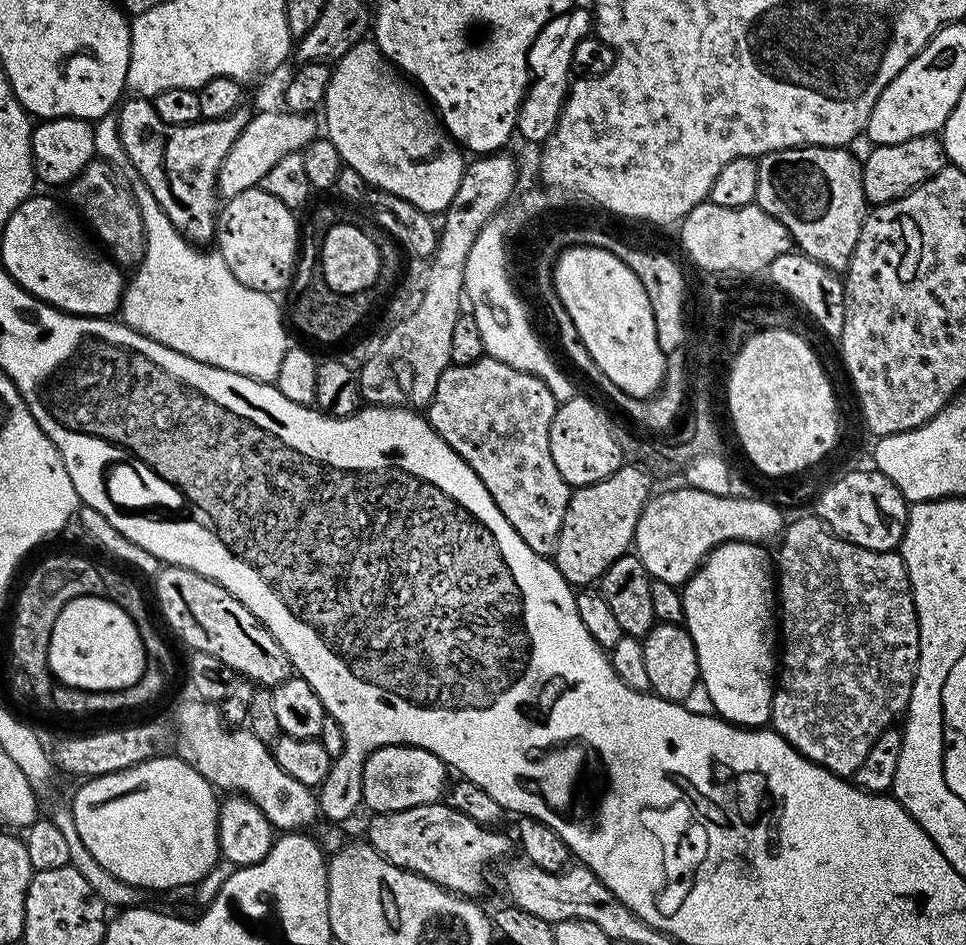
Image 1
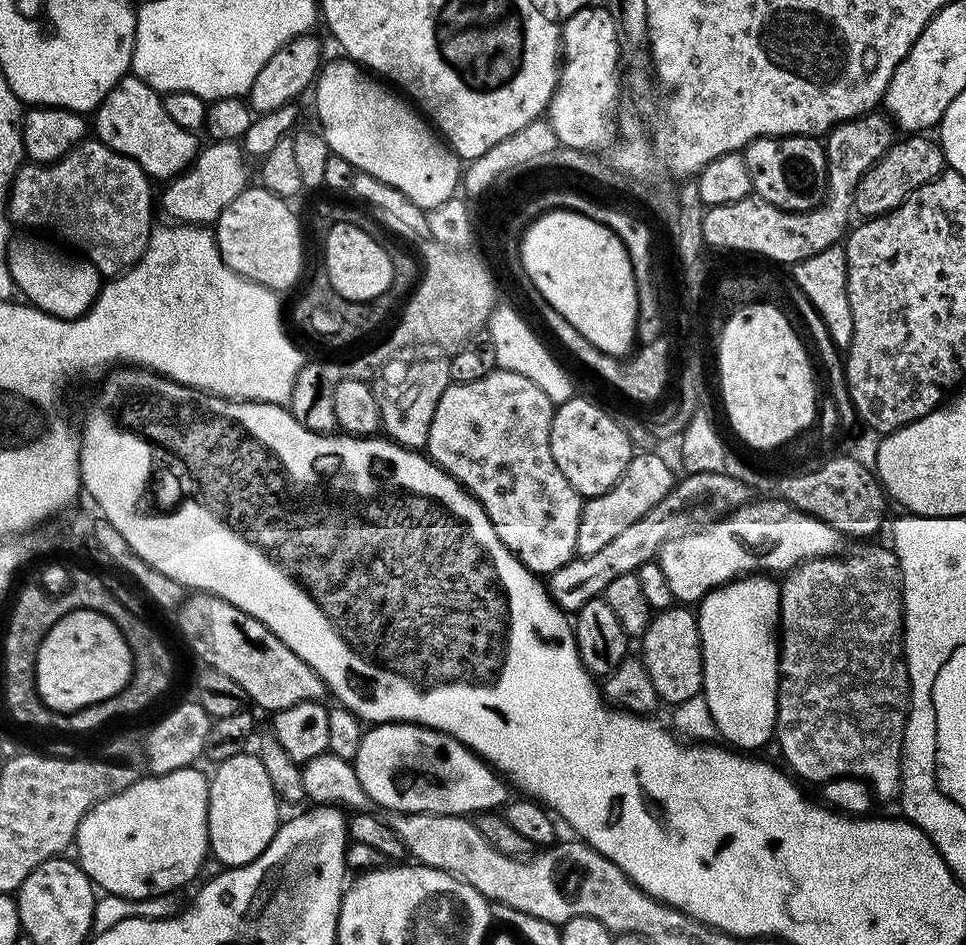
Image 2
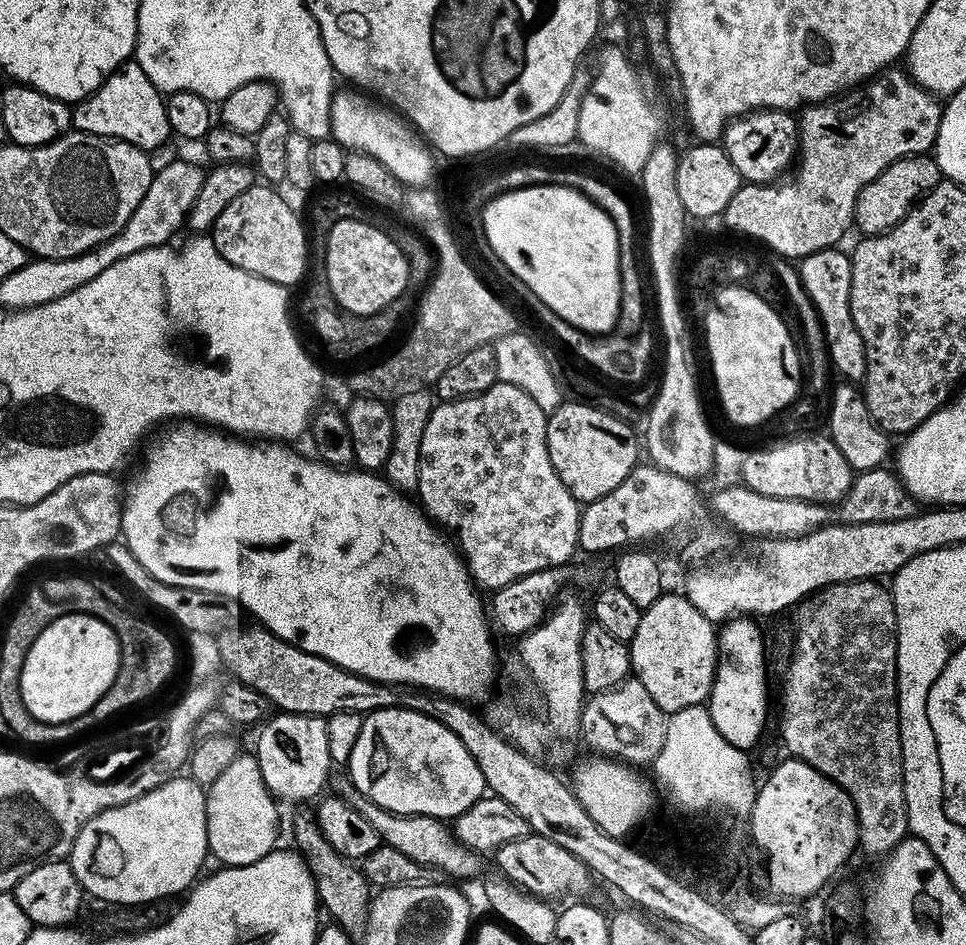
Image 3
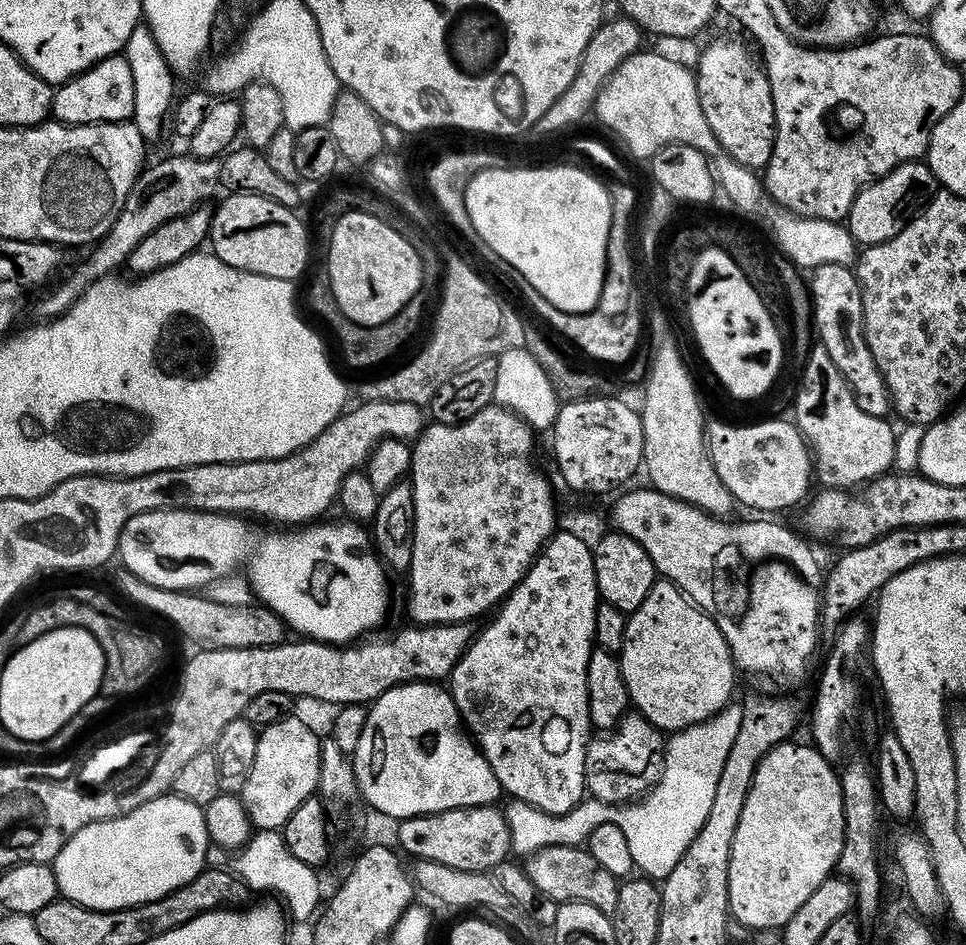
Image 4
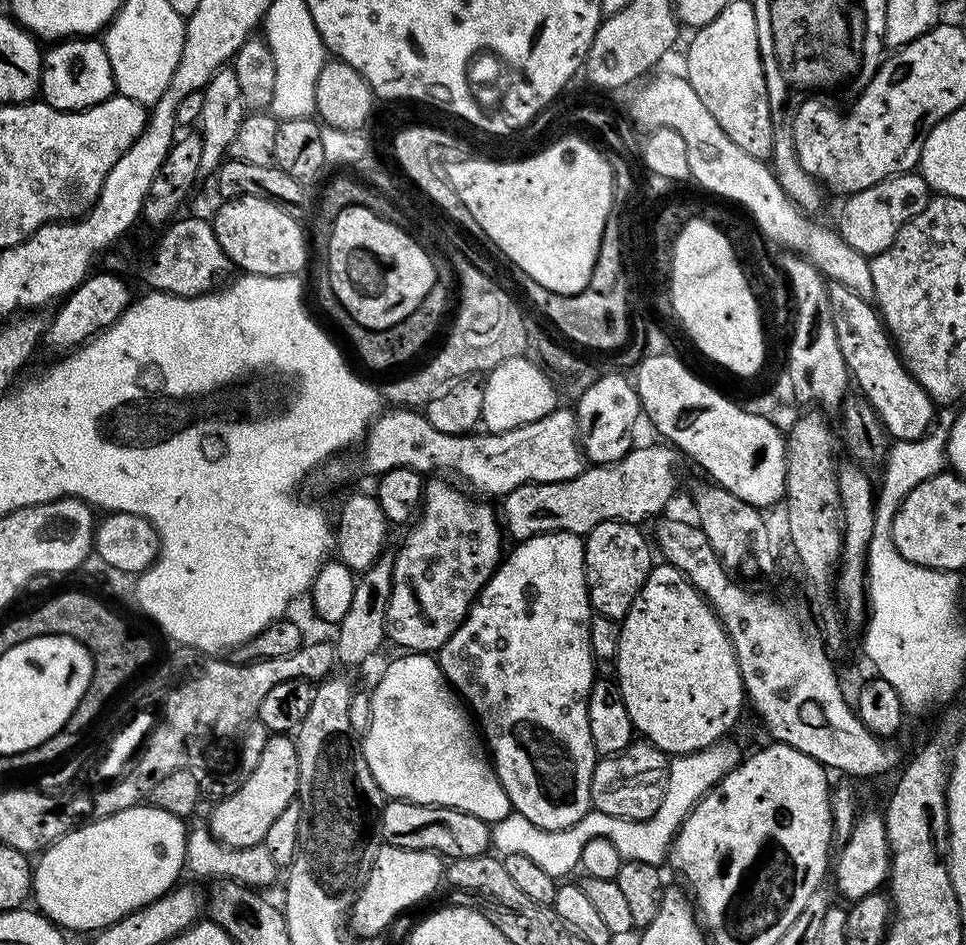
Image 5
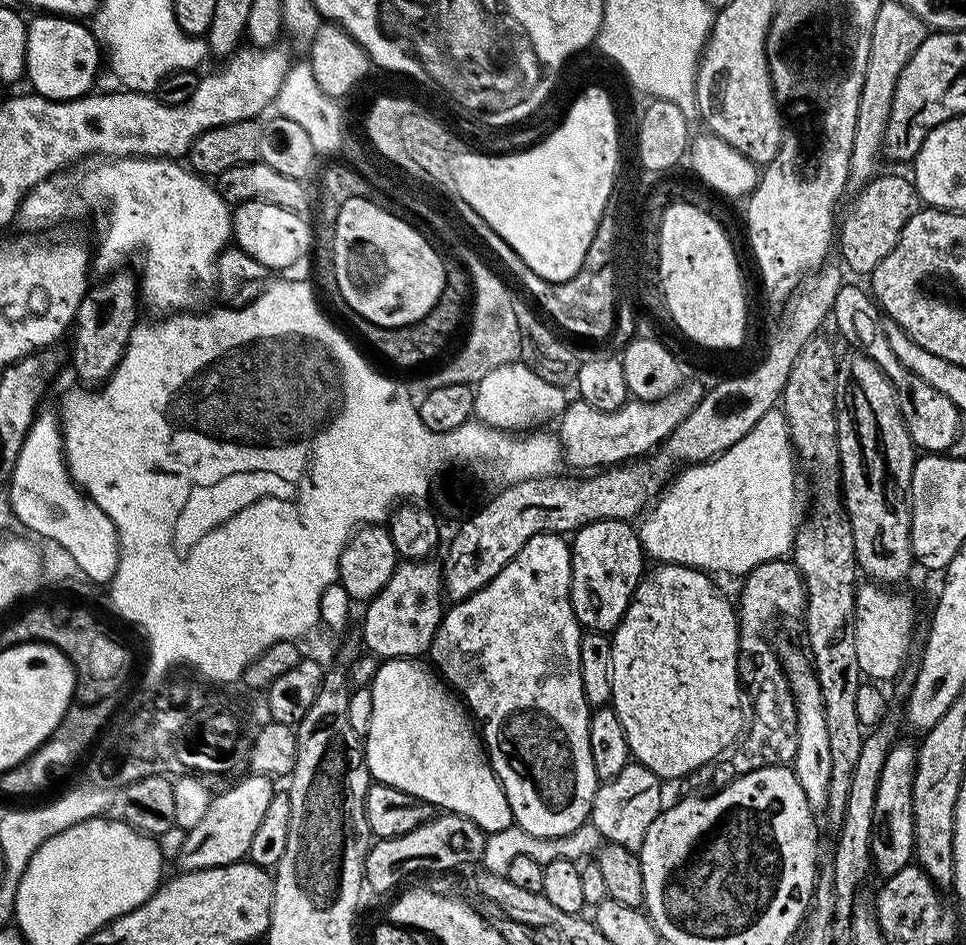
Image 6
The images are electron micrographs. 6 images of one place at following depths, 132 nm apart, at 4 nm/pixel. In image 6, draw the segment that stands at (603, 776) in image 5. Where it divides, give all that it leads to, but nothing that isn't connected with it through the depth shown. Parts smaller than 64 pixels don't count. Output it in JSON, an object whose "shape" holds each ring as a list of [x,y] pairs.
{"shape":[[[629,762],[622,770],[618,770],[614,778],[603,781],[597,787],[590,822],[607,843],[626,846],[632,852],[639,853],[646,830],[650,830],[650,822],[654,822],[654,818],[658,818],[662,811],[660,787],[662,781],[659,776],[646,770],[646,766]]]}

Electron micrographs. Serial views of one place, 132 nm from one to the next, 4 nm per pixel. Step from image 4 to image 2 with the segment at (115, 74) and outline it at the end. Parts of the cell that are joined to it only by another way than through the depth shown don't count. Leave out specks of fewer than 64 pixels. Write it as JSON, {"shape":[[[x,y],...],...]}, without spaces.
{"shape":[[[135,74],[122,77],[114,86],[114,90],[110,90],[110,94],[106,94],[106,98],[94,113],[94,119],[96,119],[97,132],[95,132],[95,135],[100,143],[107,146],[107,148],[113,148],[118,154],[138,162],[138,166],[153,181],[172,181],[181,172],[185,172],[196,158],[198,151],[198,143],[196,144],[197,133],[182,130],[182,126],[174,126],[170,114],[166,114],[164,109],[161,93],[152,89],[146,81],[138,79]]]}

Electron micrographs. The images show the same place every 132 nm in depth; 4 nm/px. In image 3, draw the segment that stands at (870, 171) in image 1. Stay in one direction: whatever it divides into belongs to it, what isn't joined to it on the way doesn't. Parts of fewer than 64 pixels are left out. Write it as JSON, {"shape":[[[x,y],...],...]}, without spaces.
{"shape":[[[931,155],[903,156],[894,161],[874,182],[870,182],[861,190],[856,199],[855,227],[864,231],[865,237],[878,236],[889,232],[899,220],[908,215],[908,211],[923,198],[927,192],[934,190],[941,182],[940,167]]]}

